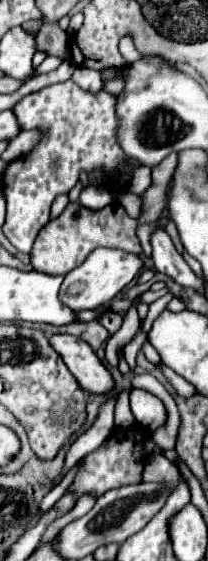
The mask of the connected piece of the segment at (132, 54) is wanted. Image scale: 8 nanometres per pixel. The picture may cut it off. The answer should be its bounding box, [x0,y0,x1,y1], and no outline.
[119,37,145,63]

